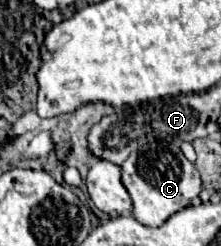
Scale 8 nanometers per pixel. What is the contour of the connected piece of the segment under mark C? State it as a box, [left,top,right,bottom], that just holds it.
[121,143,201,227]

